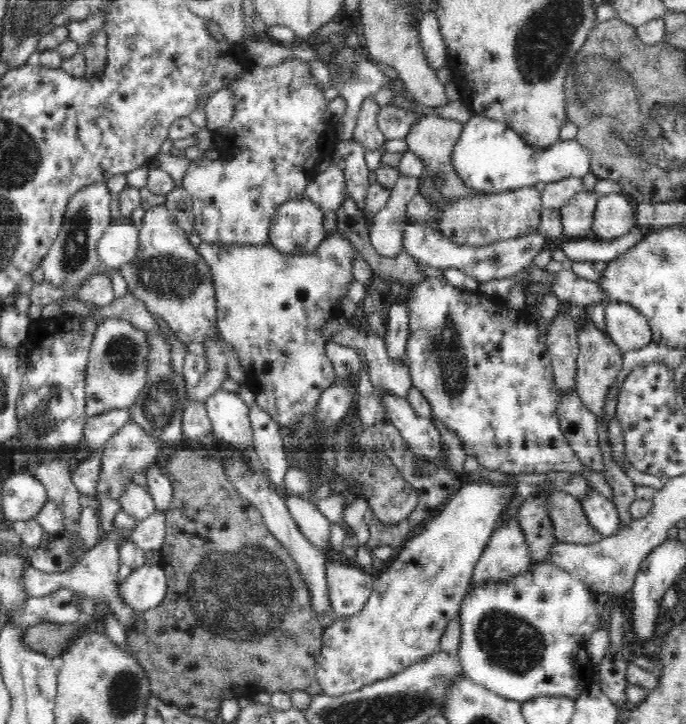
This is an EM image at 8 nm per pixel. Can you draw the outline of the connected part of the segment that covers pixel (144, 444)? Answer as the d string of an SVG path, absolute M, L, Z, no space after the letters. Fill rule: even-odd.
M133 421L126 423L122 429L111 434L99 453L101 455L102 472L96 498L98 499L102 494L107 494L119 501L122 494L126 492L128 484L132 484L132 476L140 474L140 472L145 473L150 464L156 462L158 444L150 434L146 434L146 431Z

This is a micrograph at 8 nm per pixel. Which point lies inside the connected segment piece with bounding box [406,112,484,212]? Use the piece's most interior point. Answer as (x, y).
(432, 138)

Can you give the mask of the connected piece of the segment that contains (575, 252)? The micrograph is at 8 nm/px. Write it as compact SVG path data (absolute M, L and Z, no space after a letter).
M636 224L634 230L612 242L605 242L602 238L586 237L573 238L569 242L563 242L560 248L565 252L567 260L570 261L590 261L590 262L610 262L622 256L629 248L638 244L643 239L640 226Z

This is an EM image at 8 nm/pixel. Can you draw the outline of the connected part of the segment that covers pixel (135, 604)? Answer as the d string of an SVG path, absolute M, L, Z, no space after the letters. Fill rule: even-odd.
M144 563L142 566L132 569L128 576L119 586L119 596L123 602L138 612L152 611L155 608L162 607L167 596L168 581L166 572L160 564Z

